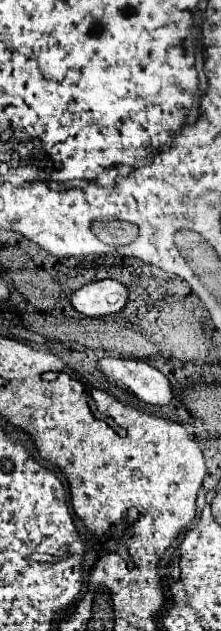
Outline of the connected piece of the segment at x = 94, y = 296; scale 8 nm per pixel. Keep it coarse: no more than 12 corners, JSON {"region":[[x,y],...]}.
{"region":[[102,279],[72,293],[88,317],[118,313],[128,299],[120,281]]}

